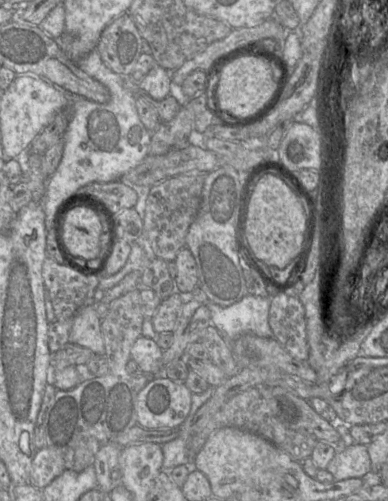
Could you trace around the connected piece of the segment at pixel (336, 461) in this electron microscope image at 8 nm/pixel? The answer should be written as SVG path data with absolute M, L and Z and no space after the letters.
M354 443L344 450L337 450L326 470L334 476L336 481L363 478L372 471L367 446Z

